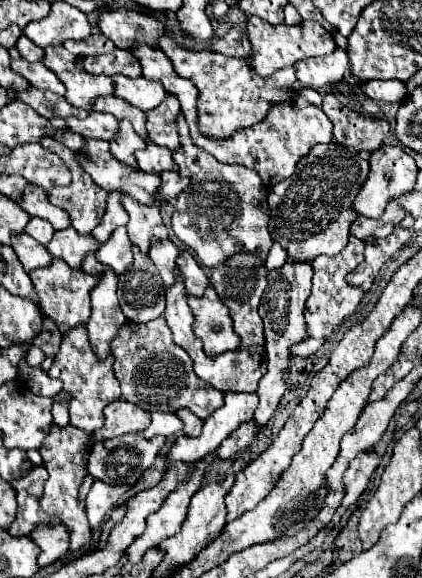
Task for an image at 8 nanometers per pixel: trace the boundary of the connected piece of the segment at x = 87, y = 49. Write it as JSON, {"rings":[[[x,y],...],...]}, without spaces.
{"rings":[[[93,34],[89,38],[85,38],[85,40],[79,40],[79,42],[67,40],[63,46],[71,54],[81,56],[81,58],[85,58],[85,56],[97,56],[97,54],[107,54],[107,52],[111,52],[115,48],[115,44],[105,34]]]}

